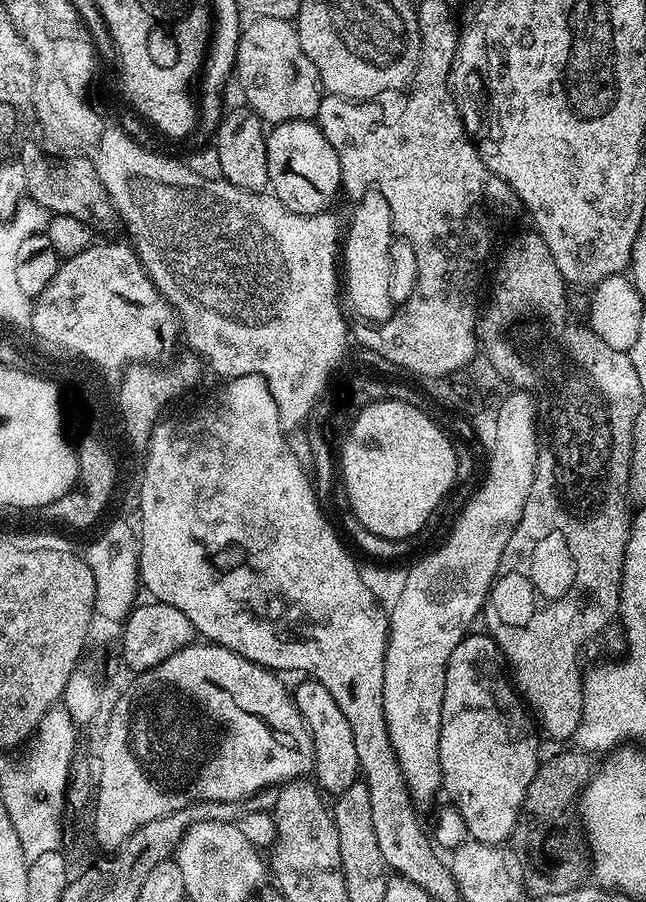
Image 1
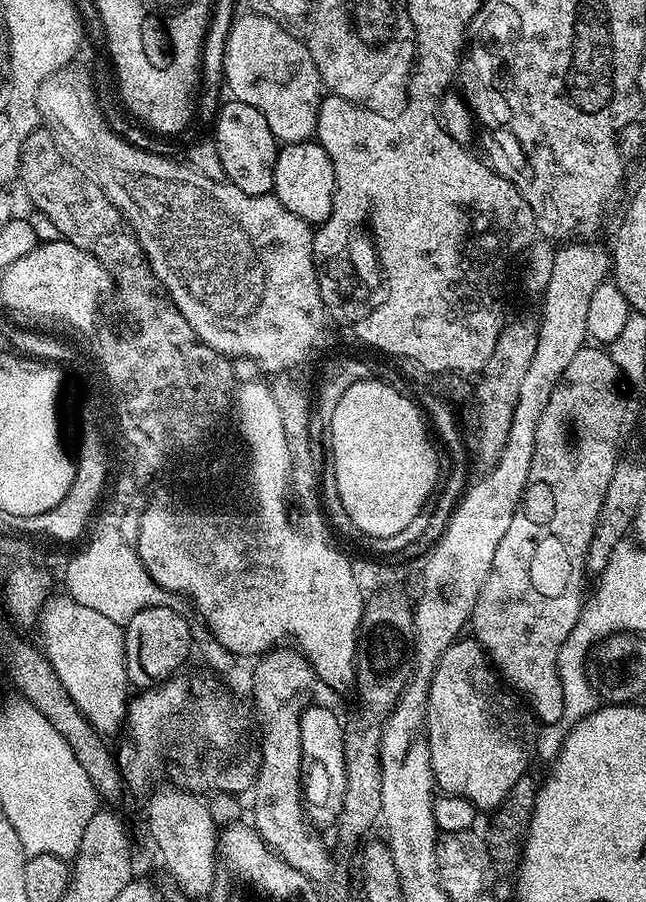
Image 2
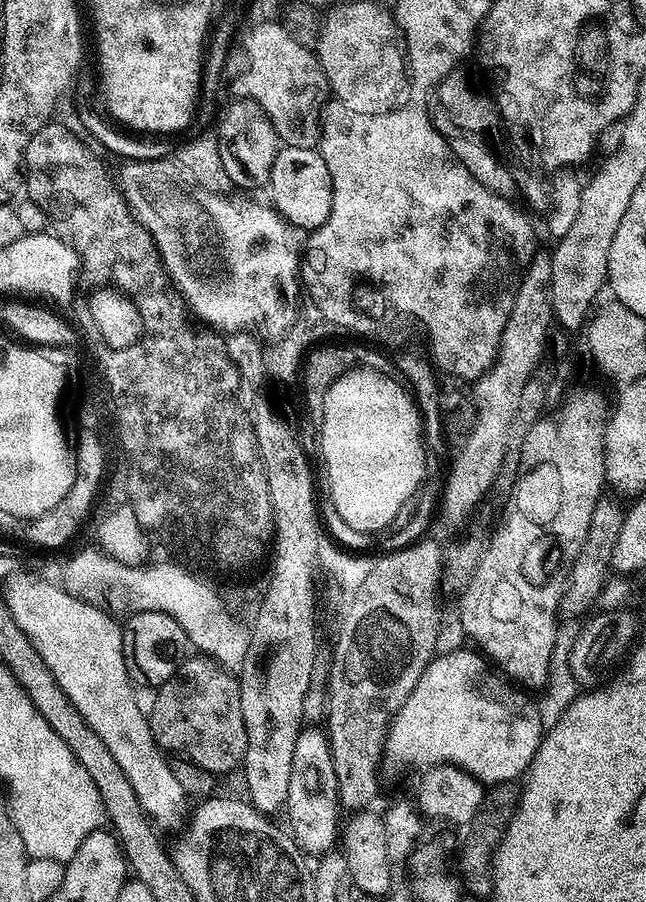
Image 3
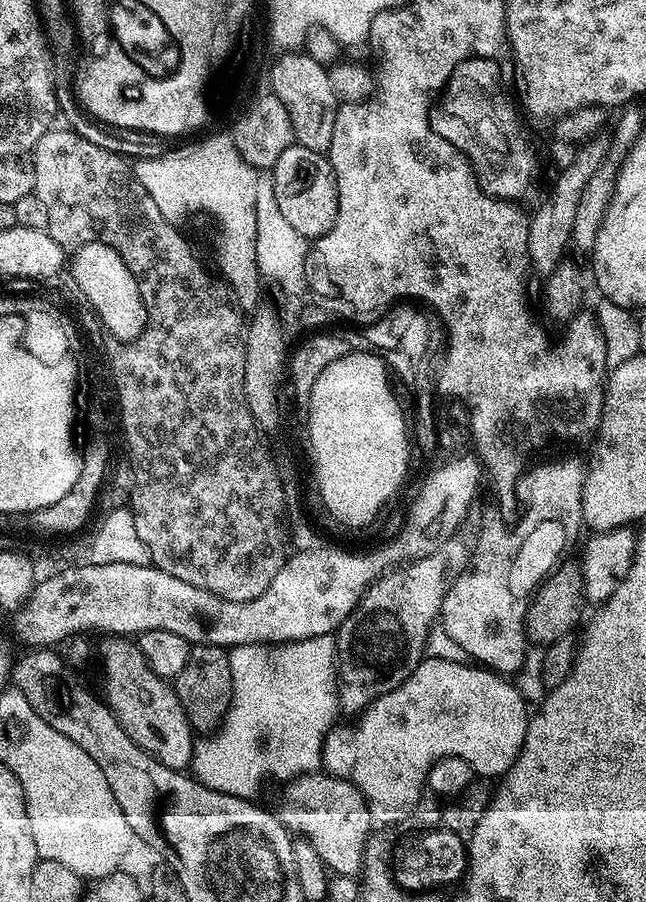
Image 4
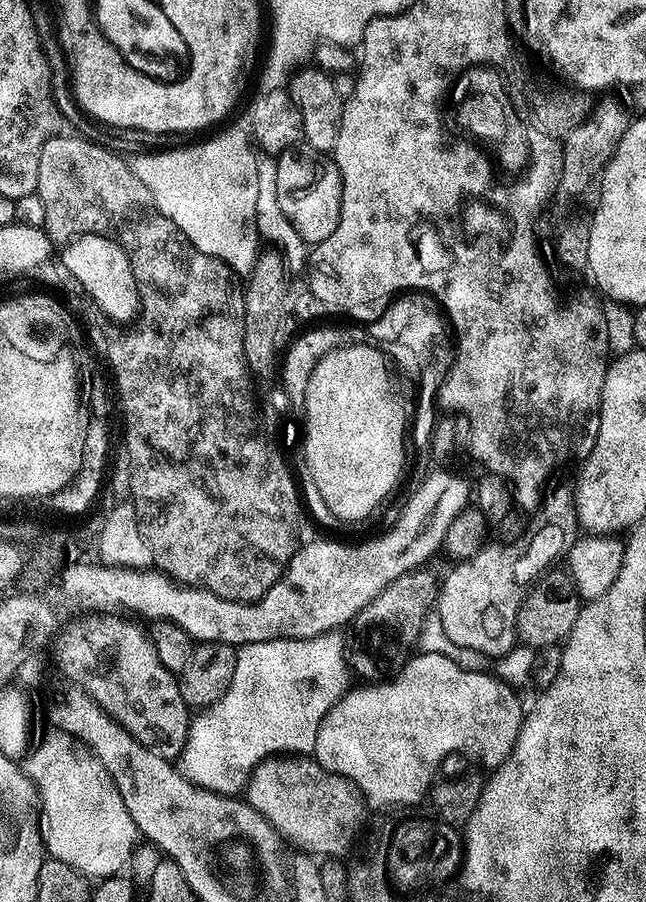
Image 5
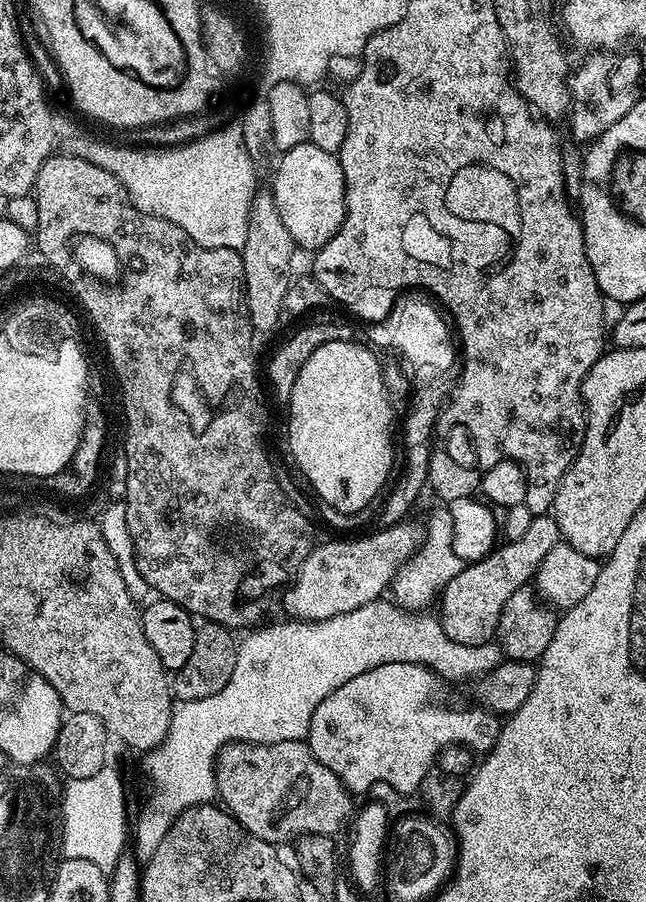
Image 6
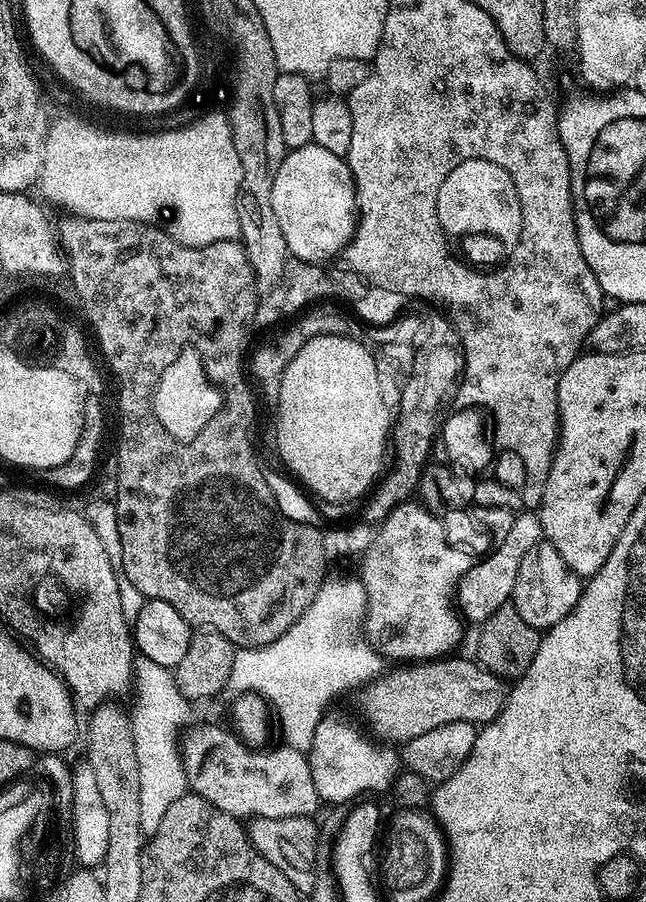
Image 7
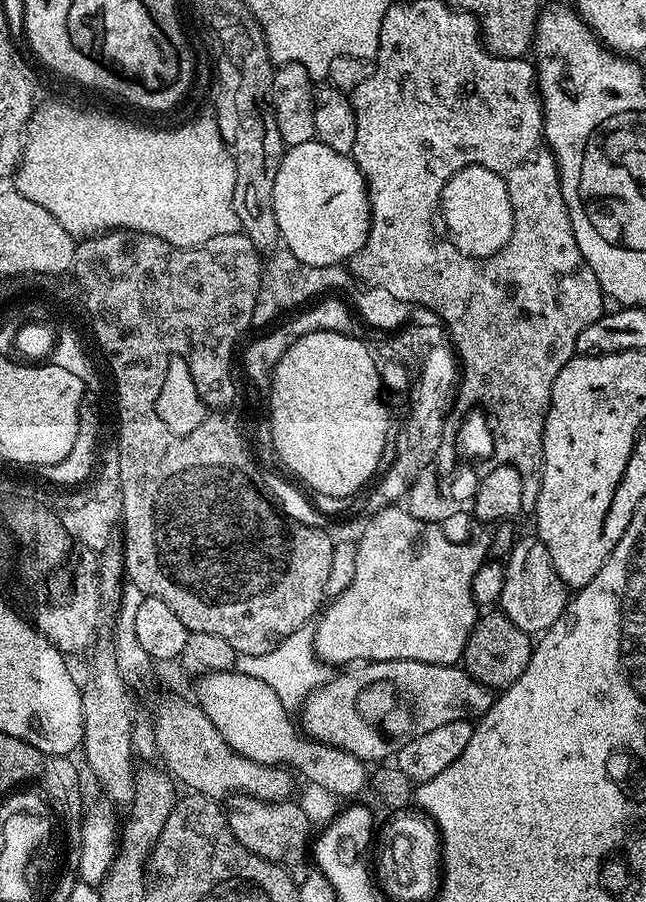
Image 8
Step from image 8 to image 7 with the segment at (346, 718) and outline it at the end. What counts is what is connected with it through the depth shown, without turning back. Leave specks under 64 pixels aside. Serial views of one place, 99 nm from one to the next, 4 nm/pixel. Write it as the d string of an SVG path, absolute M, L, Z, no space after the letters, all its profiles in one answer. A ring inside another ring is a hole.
M454 657L404 666L367 685L364 710L375 730L373 733L381 739L405 744L446 723L468 721L482 726L492 721L504 708L508 693L505 681L473 659Z

